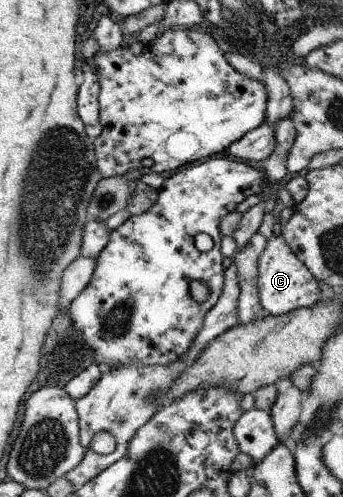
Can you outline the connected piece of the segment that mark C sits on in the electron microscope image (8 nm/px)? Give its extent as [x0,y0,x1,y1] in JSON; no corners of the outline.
[257,234,321,316]

